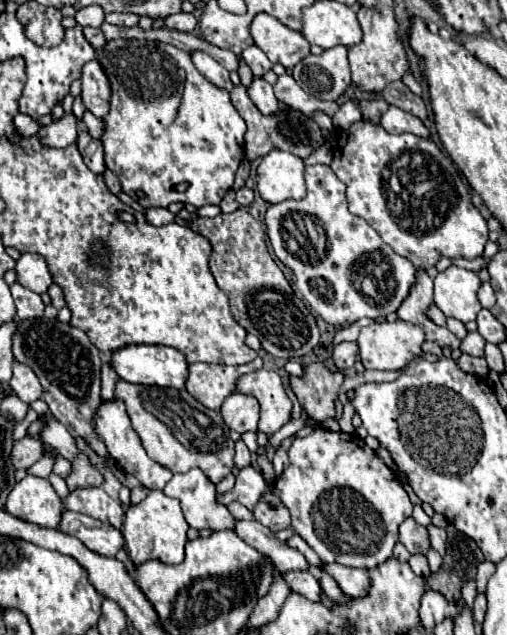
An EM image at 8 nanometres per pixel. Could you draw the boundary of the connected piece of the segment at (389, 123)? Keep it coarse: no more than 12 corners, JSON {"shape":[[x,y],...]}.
{"shape":[[391,106],[381,116],[381,126],[391,134],[411,132],[429,138],[425,124]]}

